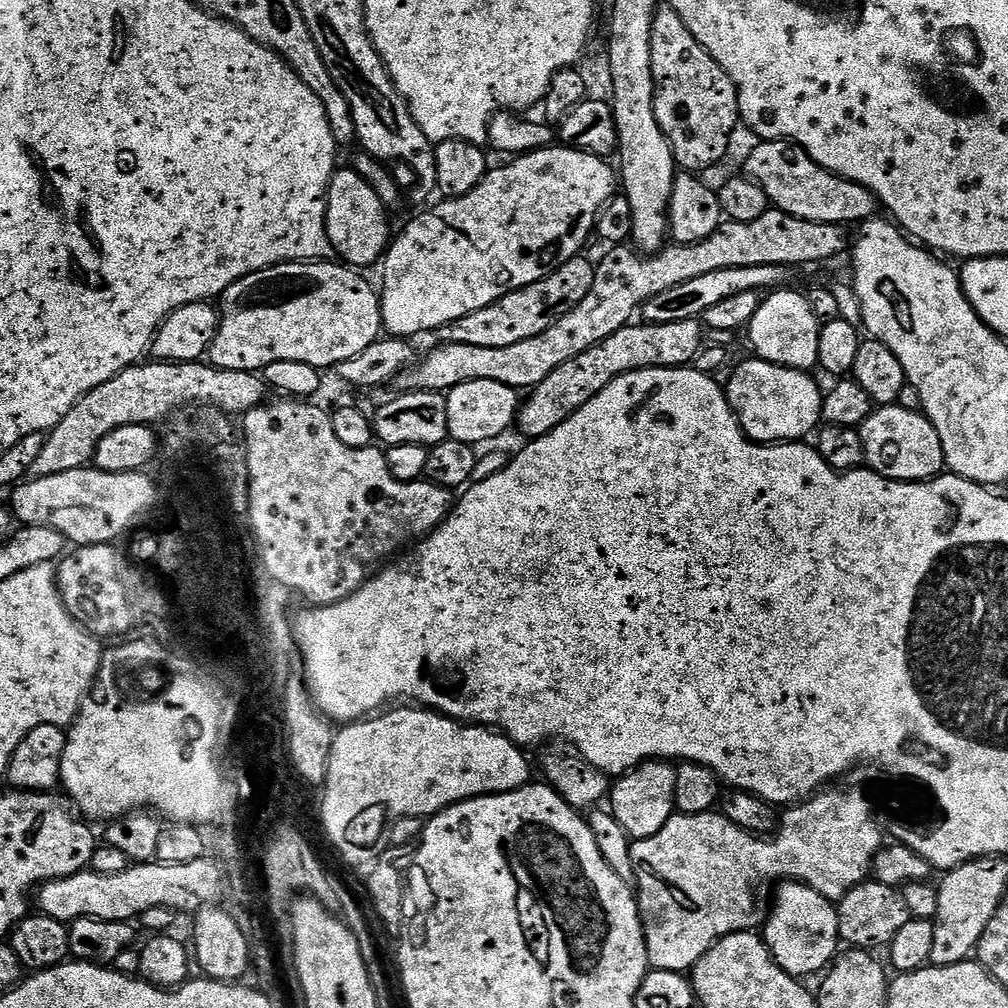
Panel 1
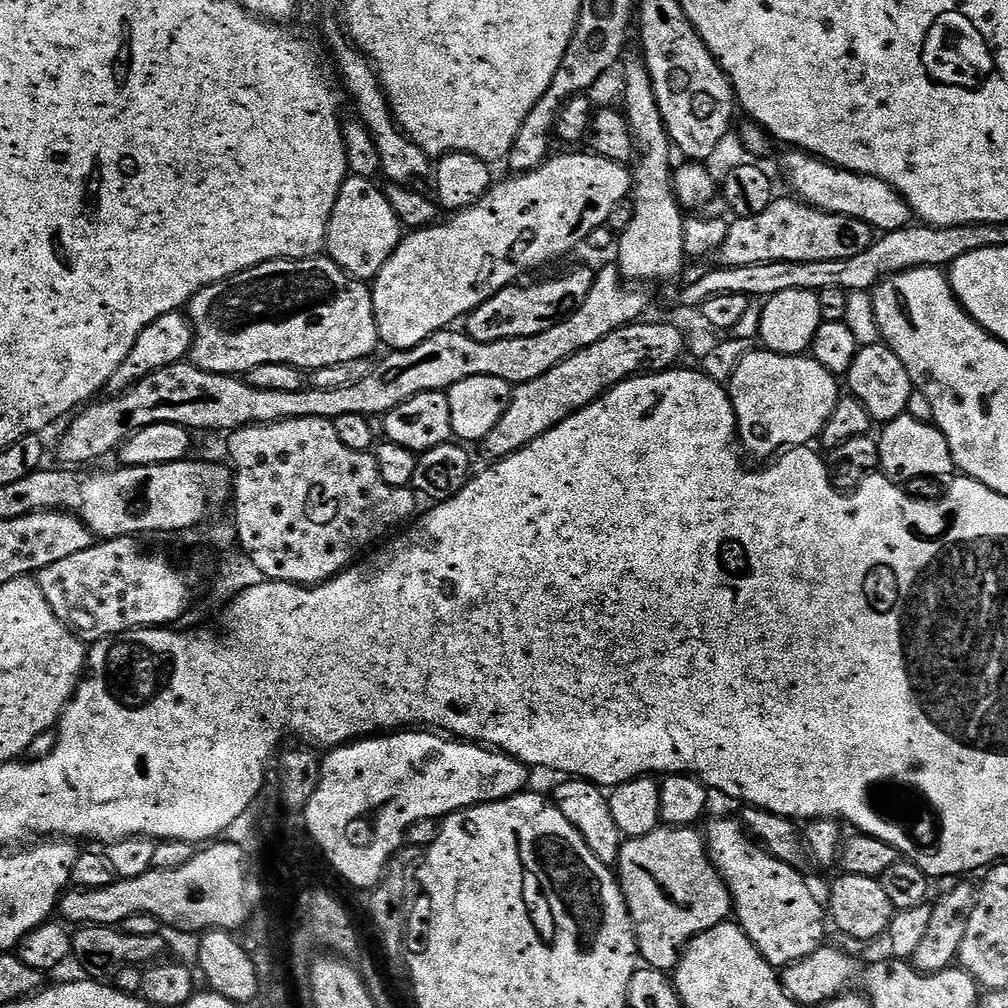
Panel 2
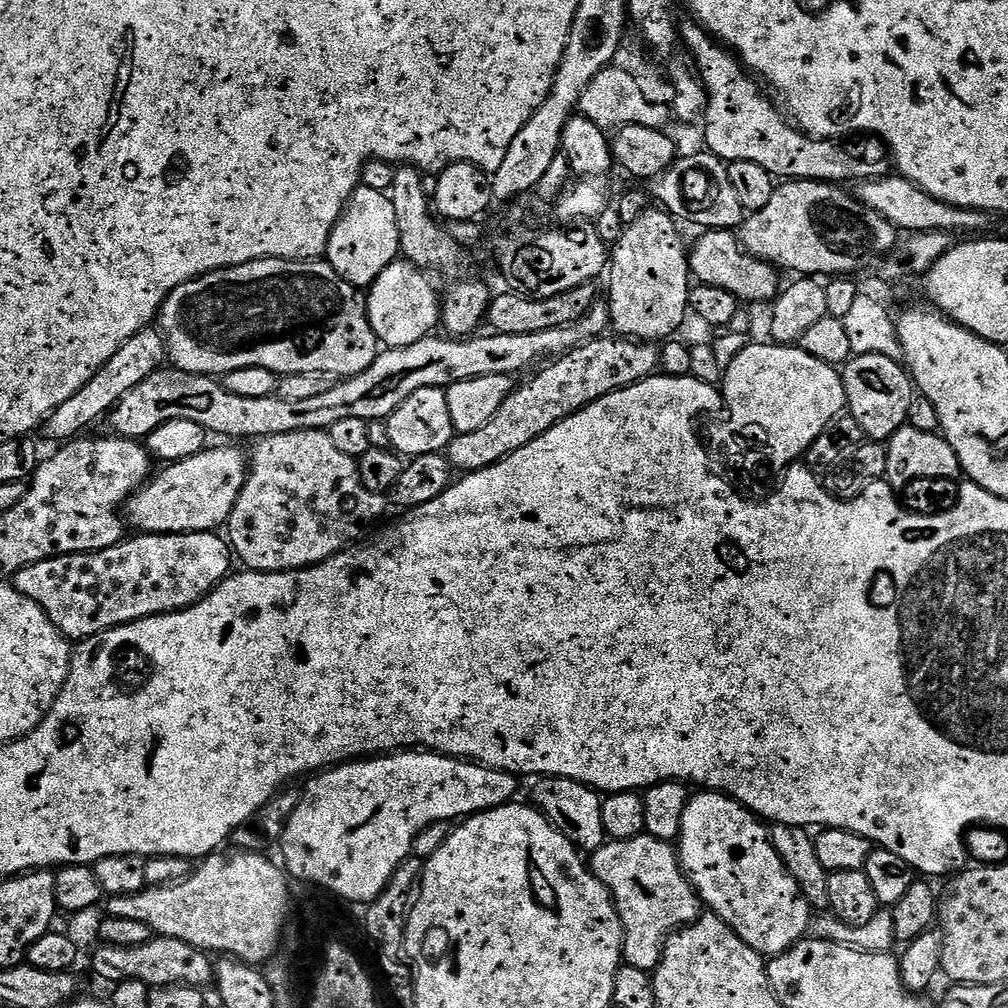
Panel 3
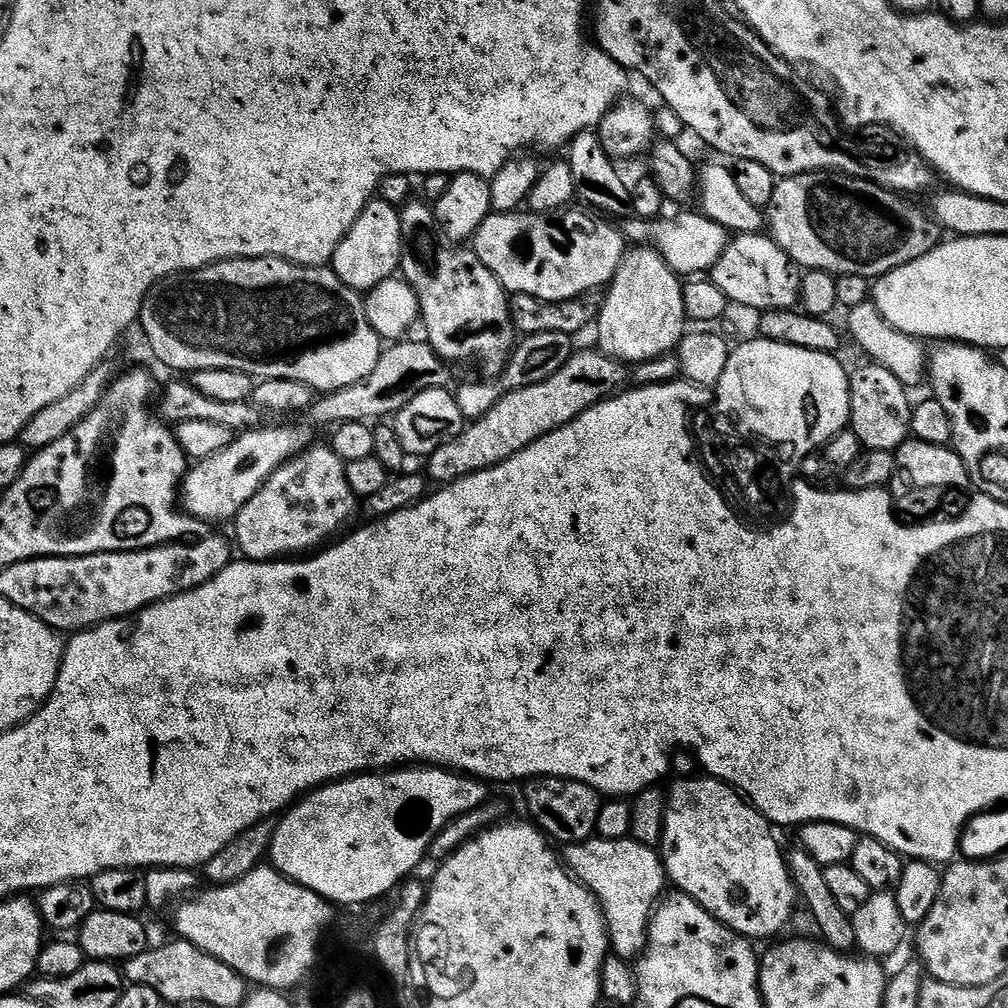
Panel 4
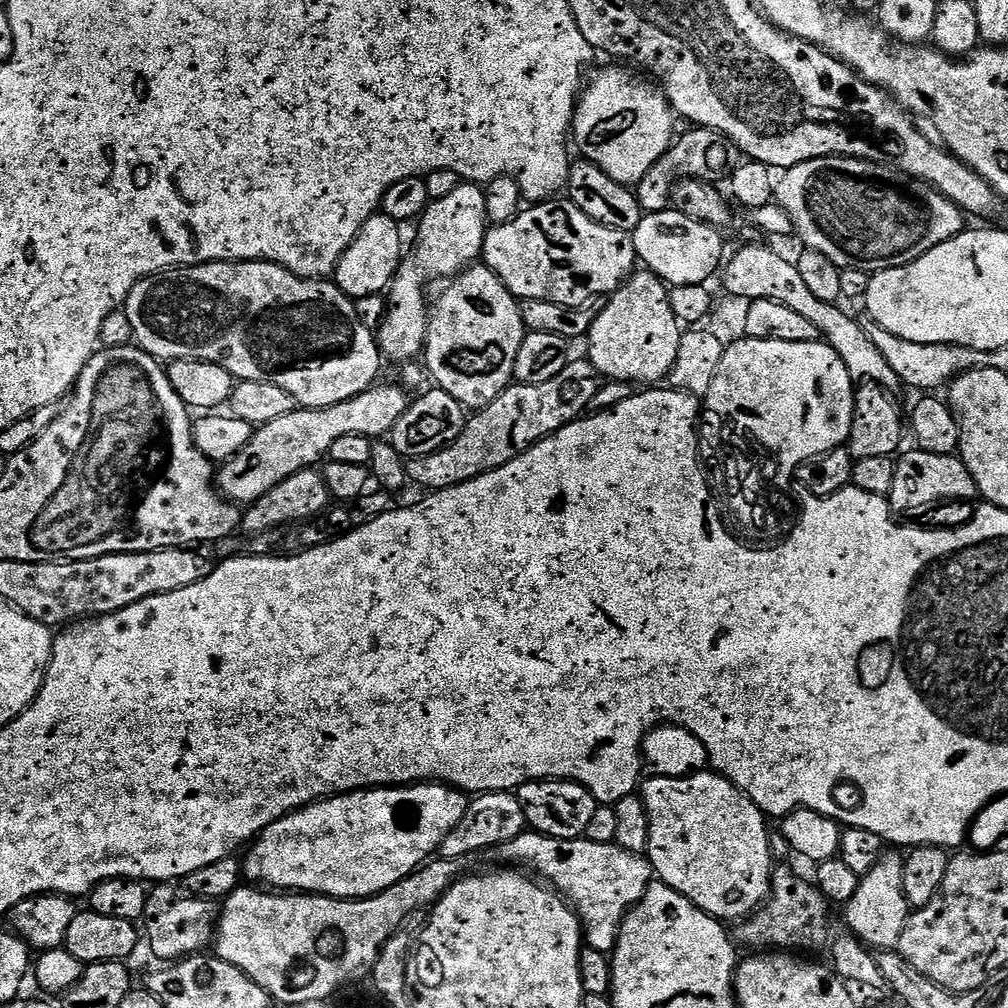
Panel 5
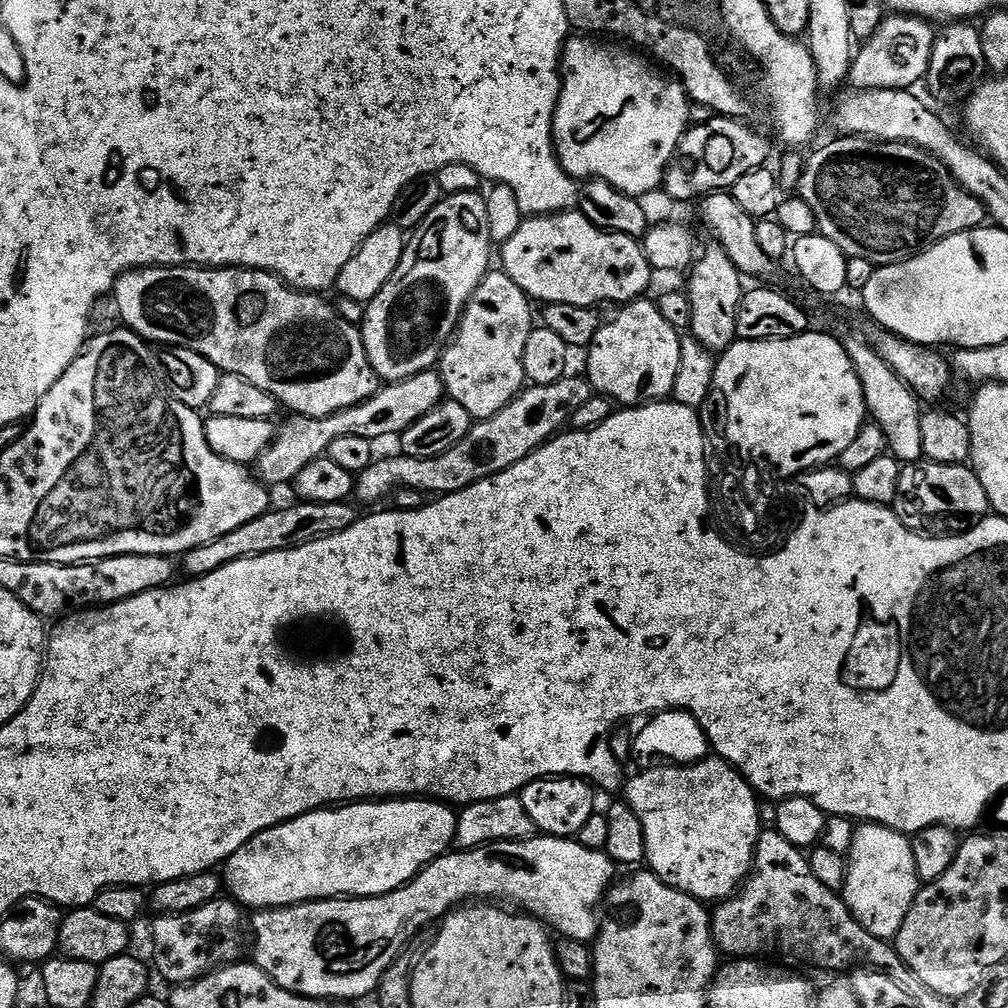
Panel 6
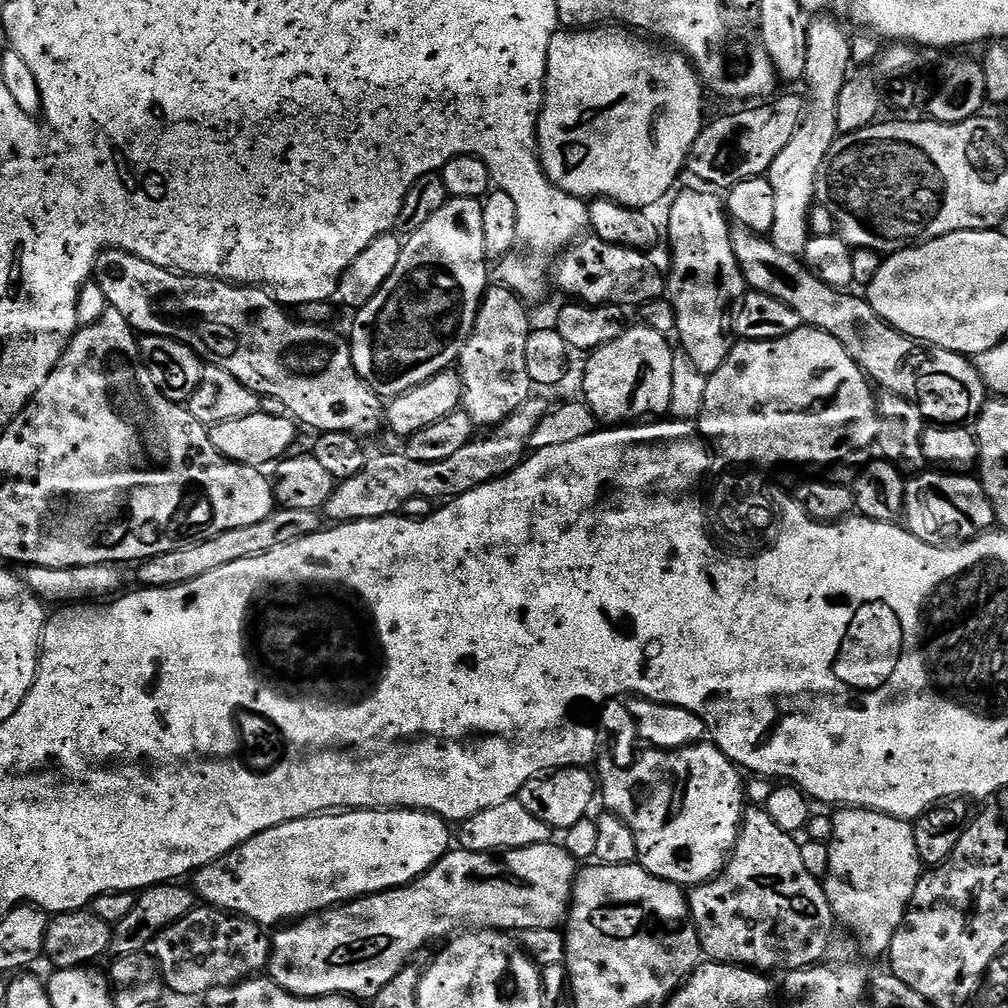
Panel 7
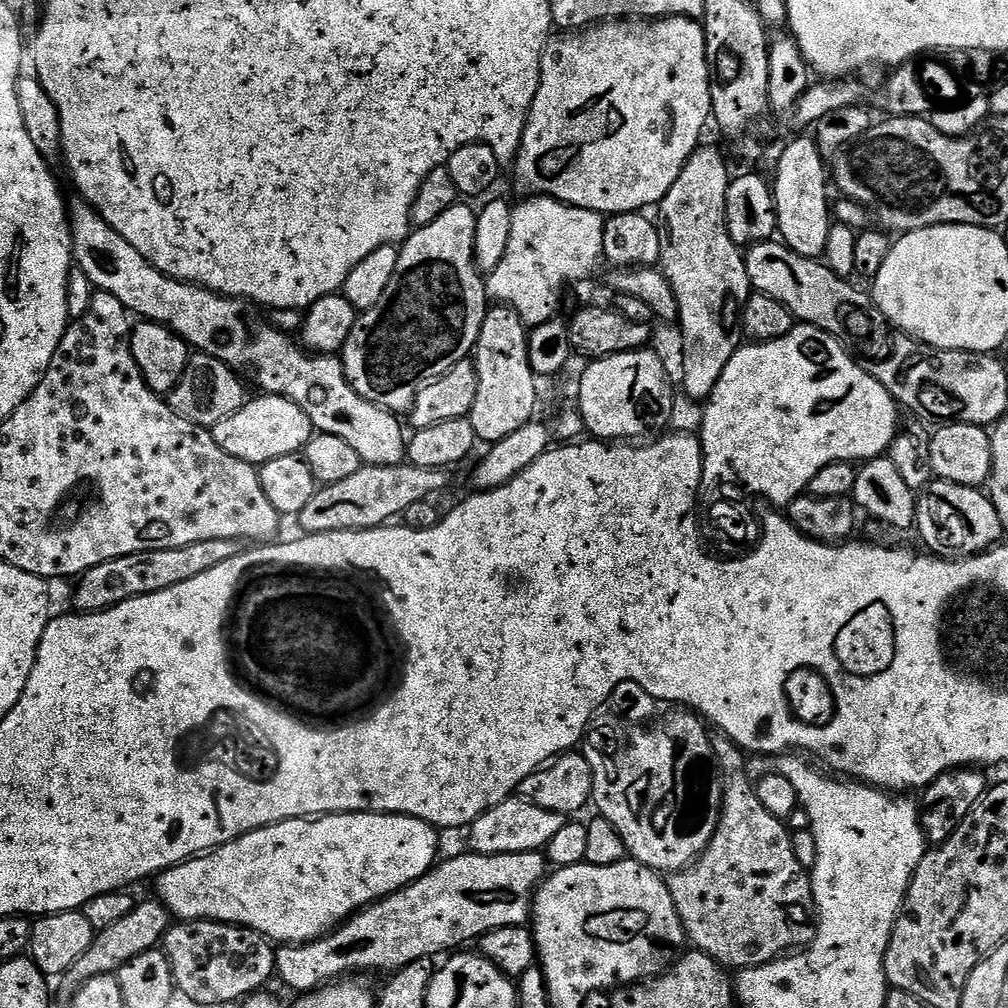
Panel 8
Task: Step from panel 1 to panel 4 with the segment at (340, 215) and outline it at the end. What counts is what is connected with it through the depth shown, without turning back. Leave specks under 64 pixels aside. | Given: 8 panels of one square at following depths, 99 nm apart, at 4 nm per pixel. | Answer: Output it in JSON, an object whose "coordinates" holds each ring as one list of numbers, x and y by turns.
{"coordinates":[[373,198,362,210,362,214,358,214,358,222,350,226,346,238,338,242,338,250,334,250,330,267,346,286,367,294,397,275,400,257,403,255,400,208,385,200]]}

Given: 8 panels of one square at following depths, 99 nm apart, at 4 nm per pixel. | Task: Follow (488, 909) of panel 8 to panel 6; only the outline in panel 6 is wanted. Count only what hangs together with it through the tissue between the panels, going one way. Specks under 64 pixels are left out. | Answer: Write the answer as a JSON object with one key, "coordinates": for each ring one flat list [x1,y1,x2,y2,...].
{"coordinates":[[537,834,531,836,529,840,497,840,494,844,483,844,480,848,465,848,463,850,449,850,444,853,443,856,439,856,434,862,430,862,424,867,418,875,415,876,410,882,406,882,402,885,401,888,395,888,394,890,390,890,386,894,382,894,381,896,358,896,355,898,337,898,335,900,311,900,310,902,306,902,305,904,295,904,294,906,290,906,289,908,265,908,263,910,257,911,255,913,256,916,252,920,252,948,250,944,250,952,253,952,254,955,254,962,256,965,259,966,262,971,267,974,270,978,274,978,274,982,278,982,278,986,280,988,285,988,286,990,290,990,294,994,298,994,299,996,311,996,321,1002,327,1002,327,1000,360,1000,363,996,368,996,377,991,380,986,380,981,383,980,385,972,388,971,389,968,392,967,394,961,396,961,396,957,401,955,405,951,404,943,407,942,408,939,411,938,412,935,415,934,419,928,424,928,427,924,435,925,437,922,444,919,445,916,448,915,449,912,467,905,469,902,503,902,505,905,508,906,515,906,521,913,527,914,529,916,535,916,537,920,540,921,541,924,547,926,553,933,559,934,563,939,566,940,577,940,578,942,582,942,586,945,591,945,593,941,596,939,596,933,598,931,598,915,596,916,596,907,599,904,602,904,602,901,605,899,606,893,609,888,612,887,614,881,617,879,616,872,618,872,617,865,612,863,612,859,608,857,607,852,603,850,590,850,586,846,582,846,579,842,579,839,576,838,565,838,563,836,546,836,543,834]]}

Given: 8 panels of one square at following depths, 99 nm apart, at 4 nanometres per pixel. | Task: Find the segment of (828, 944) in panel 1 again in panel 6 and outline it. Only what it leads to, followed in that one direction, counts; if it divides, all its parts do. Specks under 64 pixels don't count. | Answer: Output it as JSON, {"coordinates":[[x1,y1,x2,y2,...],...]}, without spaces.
{"coordinates":[[705,758,702,759,695,764,677,764,675,766,662,766,666,768,652,768,649,772,644,772,641,776,636,776,633,778,629,784,626,784,626,792,628,788,628,796,626,796,626,803,632,807,634,810,634,814,638,814,638,822,642,822,642,834,646,836,646,864,651,871,655,872,657,878,662,881,663,884,668,884,674,890,678,890,679,892,686,893,687,896,691,896,692,899,698,900,701,902,709,902,708,900,712,900,711,902,719,902,722,900,727,900,729,897,733,895,739,889,740,885,744,883,748,878,748,873,753,871,754,861,756,858,756,846,760,841,760,834,762,831,762,825,760,825,760,804,761,801,758,799,758,793,755,788,752,787,751,784,748,783,747,780,744,779,743,776,740,775,739,772,736,771,735,768,732,767,731,764,727,764,724,760,719,758]]}

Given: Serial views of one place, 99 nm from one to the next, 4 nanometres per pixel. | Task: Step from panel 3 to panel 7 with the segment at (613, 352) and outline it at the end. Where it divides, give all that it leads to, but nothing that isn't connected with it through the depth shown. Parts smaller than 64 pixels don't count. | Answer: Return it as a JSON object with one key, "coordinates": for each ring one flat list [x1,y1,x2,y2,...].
{"coordinates":[[529,398,522,402,522,406,518,406,518,410,514,410,510,418,495,425,489,431,492,432,489,436,477,435,469,444,462,446,462,450,456,451,442,462,414,462,414,458,407,454,400,453,399,456,396,452,388,452,385,456,373,455,364,469,354,474,354,478,346,478,337,483,334,494,330,494,330,498,324,503,323,515,336,524,394,516,410,498,444,502,488,484,498,476,513,472,520,461,525,459,530,438,542,418,546,418,548,411,550,408,547,403]]}

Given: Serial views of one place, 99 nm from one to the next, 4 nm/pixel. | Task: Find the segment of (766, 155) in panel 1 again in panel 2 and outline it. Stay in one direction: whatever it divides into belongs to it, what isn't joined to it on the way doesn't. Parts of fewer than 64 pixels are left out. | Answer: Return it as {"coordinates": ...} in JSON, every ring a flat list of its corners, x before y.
{"coordinates":[[788,150,785,152,788,153,781,158,780,168,784,171,784,176,788,179,789,186,797,192,793,193,803,203,810,205,811,208,817,208,830,214,849,216,858,222,866,222,869,228,880,234,902,230,913,223,912,207,904,201,903,196,899,196,886,182,882,182,873,176,863,176,857,172,848,172,844,168,837,168,836,165,829,164,828,161,822,160,818,156,813,156,811,152,803,150]]}

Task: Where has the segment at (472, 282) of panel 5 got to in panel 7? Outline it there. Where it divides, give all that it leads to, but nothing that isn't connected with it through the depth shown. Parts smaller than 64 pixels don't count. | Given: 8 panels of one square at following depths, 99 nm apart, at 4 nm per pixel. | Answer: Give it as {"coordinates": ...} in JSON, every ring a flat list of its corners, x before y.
{"coordinates":[[492,286,484,293,472,336,466,342,458,361,458,371,464,387,462,408,471,418,473,425,498,425,506,418,510,418,514,410,518,410,518,406,522,406,522,402,526,402,533,395,534,385,526,370,526,342,530,325,528,325,528,312,524,308,527,308,525,301,514,295,509,288]]}

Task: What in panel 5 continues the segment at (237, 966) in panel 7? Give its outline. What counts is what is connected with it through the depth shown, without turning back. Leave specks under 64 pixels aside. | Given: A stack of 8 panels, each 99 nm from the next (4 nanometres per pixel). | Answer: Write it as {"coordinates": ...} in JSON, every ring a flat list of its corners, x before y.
{"coordinates":[[160,882,149,891,146,910,142,921,142,936,146,948,160,959,160,962,185,960,187,956,207,953,213,947,218,923,218,904,214,900,197,900,195,896,182,894,179,887]]}

